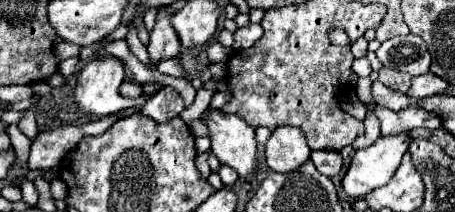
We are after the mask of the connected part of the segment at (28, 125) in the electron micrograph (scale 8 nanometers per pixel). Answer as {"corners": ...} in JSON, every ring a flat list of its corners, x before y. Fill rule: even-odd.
{"corners":[[30,107,28,113,22,117,22,121,18,123,20,131,22,131,30,141,34,141,34,137,38,135,38,127,36,127,36,119,34,119,34,109,36,109,36,107]]}

